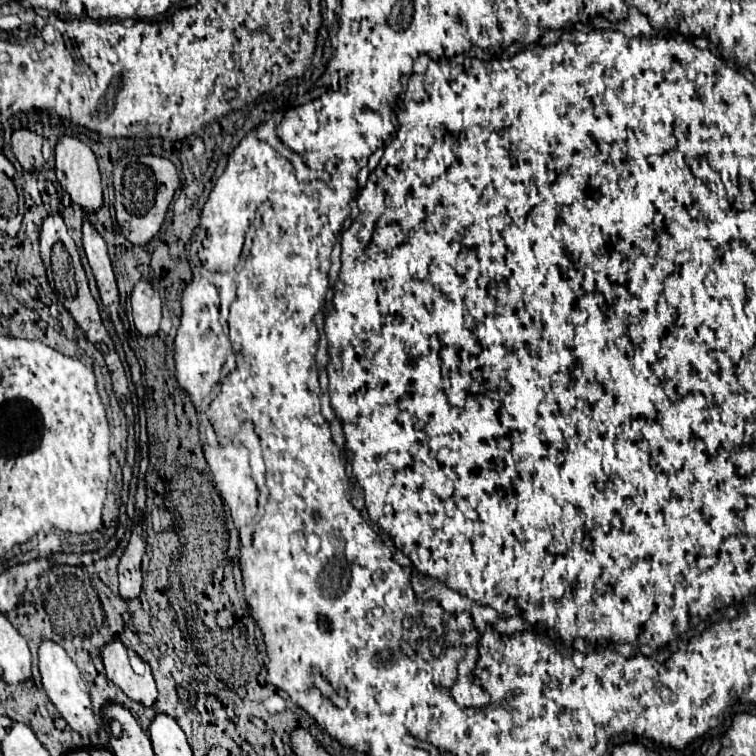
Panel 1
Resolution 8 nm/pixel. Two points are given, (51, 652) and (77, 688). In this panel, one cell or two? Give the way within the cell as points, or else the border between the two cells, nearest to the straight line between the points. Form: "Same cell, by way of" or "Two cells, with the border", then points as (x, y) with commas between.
Same cell, by way of (55, 674)

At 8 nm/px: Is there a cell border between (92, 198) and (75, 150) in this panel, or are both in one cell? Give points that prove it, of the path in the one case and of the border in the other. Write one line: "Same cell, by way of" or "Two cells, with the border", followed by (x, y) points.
Same cell, by way of (81, 173)

